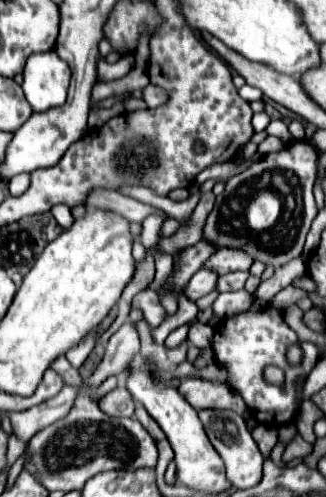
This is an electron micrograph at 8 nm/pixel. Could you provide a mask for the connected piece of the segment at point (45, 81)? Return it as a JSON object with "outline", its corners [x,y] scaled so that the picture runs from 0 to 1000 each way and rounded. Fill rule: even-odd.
{"outline":[[[166,103],[104,107],[86,115],[67,179],[98,219],[141,223],[153,215],[196,211],[215,151],[221,143],[209,127],[184,115],[166,115]]]}

